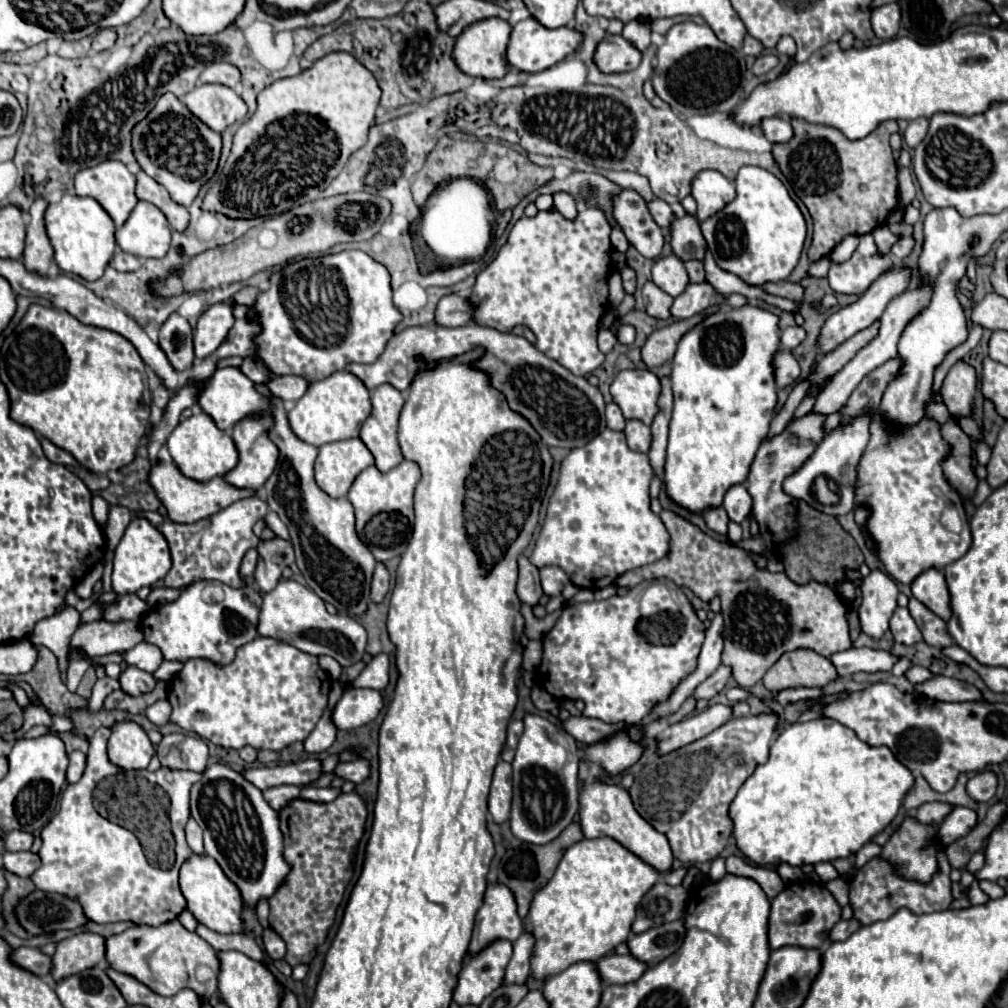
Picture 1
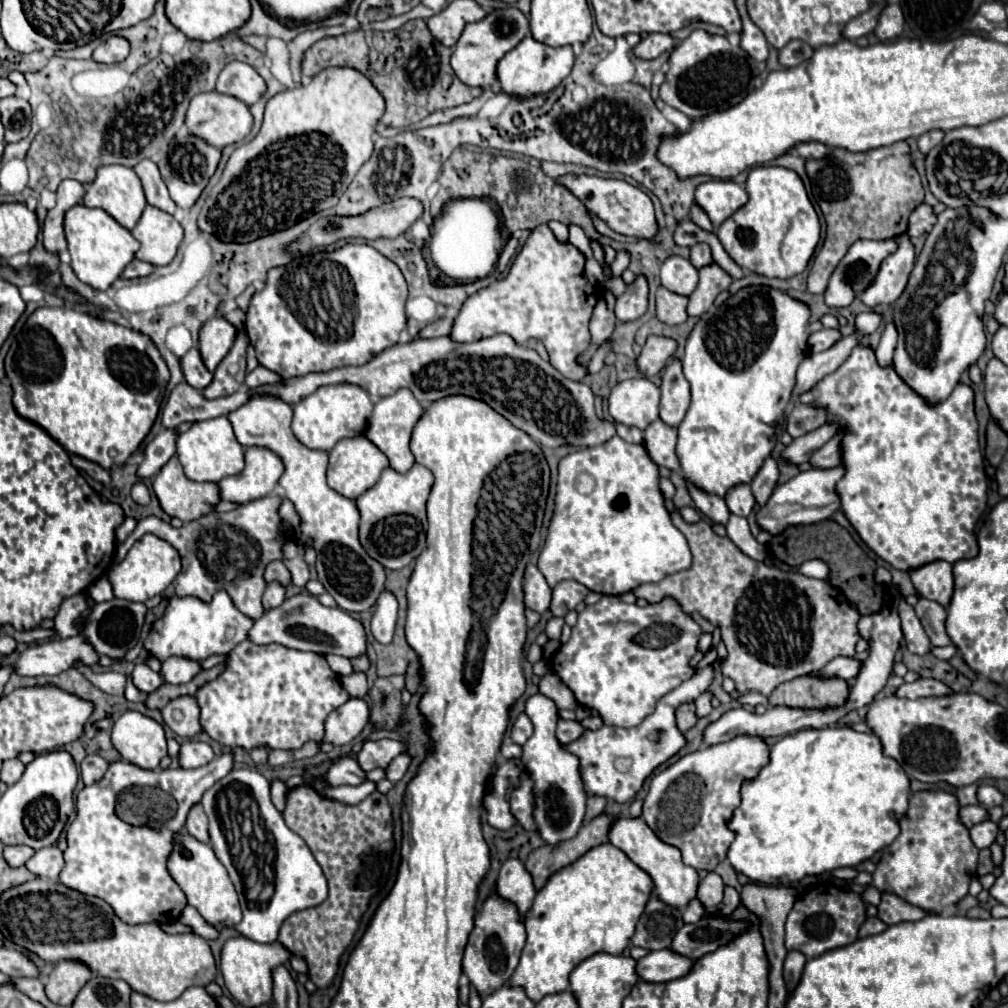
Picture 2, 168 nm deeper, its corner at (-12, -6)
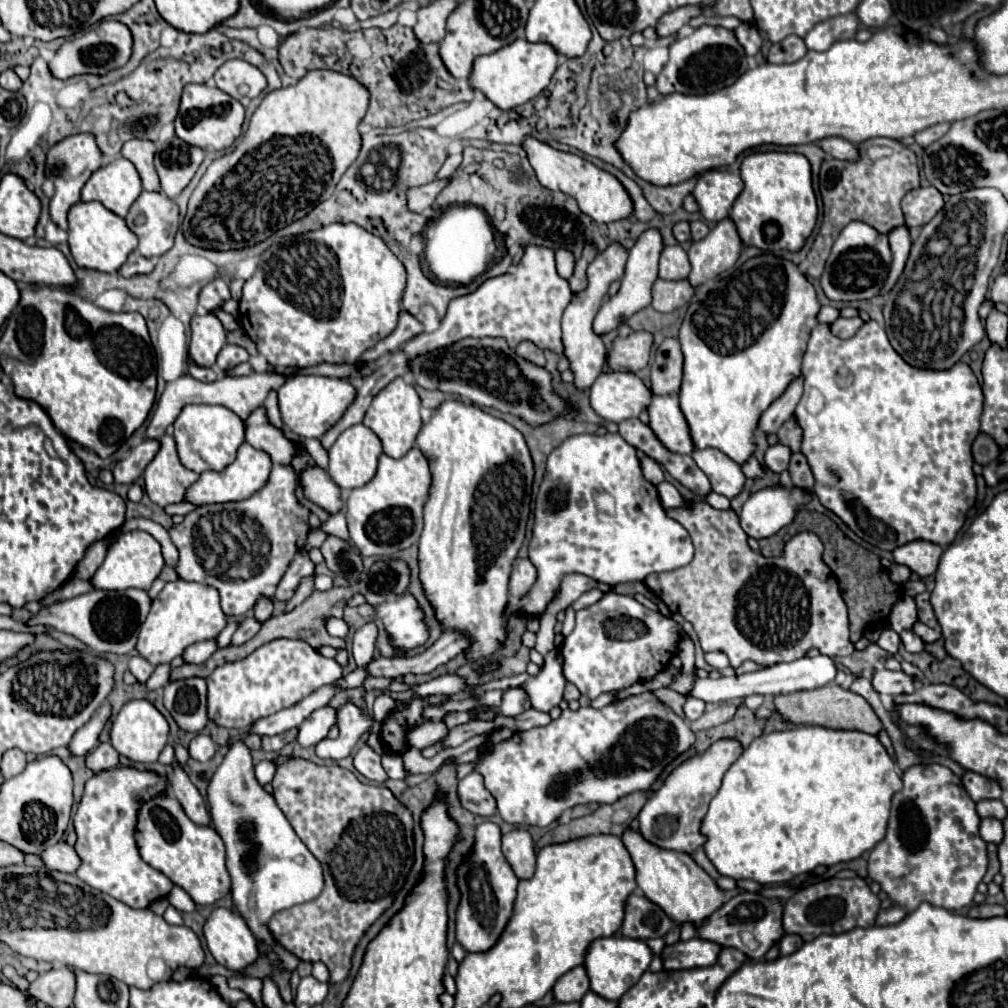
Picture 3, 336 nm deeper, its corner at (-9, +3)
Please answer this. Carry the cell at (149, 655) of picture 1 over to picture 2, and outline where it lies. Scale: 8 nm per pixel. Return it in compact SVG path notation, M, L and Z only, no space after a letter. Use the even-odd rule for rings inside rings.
M170 657L162 663L162 675L166 683L188 683L200 671L200 661L192 661L188 657Z

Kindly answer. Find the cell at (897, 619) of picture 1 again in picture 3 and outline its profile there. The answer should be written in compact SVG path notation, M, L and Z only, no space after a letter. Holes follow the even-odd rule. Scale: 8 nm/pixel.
M903 630L901 640L903 640L903 646L907 652L921 652L925 648L925 642L913 630Z

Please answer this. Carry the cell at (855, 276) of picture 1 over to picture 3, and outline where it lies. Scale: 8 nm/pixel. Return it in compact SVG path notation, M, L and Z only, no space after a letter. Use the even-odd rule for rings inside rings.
M907 226L893 228L893 232L889 232L889 246L891 246L891 252L893 252L893 264L889 266L889 280L885 280L883 292L889 292L893 288L893 284L899 280L899 276L905 268L909 248L911 248L911 238L909 238Z

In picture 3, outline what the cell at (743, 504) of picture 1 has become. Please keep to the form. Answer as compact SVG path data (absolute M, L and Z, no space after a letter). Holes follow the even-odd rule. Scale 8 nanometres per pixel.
M705 448L705 450L695 450L693 460L697 466L707 474L713 492L727 496L729 500L735 498L745 484L745 474L739 464L735 464L731 458L727 458L723 452L715 448Z

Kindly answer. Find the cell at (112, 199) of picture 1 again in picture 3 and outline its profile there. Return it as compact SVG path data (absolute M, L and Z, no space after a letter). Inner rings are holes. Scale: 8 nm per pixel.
M117 158L91 174L81 190L81 200L97 200L107 210L125 218L131 204L139 198L141 192L141 178L137 176L133 164L125 158Z

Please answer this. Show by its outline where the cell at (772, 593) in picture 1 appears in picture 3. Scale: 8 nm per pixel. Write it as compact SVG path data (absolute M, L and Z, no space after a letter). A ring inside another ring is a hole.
M697 502L689 508L667 510L667 516L677 520L689 532L695 556L691 564L647 576L643 584L667 604L671 614L681 614L695 626L703 652L725 652L731 668L739 668L745 660L753 660L759 666L791 662L803 658L813 648L827 656L849 656L855 652L855 646L849 640L847 604L839 594L835 576L821 558L823 544L813 532L799 532L793 536L785 544L783 556L765 558L761 552L749 548L747 536L741 532L739 516L733 510L715 510L707 502Z

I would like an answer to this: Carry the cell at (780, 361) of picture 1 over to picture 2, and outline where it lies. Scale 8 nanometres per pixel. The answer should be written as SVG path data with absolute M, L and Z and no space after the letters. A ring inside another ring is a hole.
M856 345L852 349L852 355L828 377L824 377L816 389L802 393L800 401L812 407L824 407L828 413L828 421L838 425L838 433L842 435L840 441L840 451L842 451L842 467L844 467L844 477L840 479L840 483L836 485L836 495L840 497L840 507L842 513L846 515L846 519L852 523L852 527L856 529L856 533L860 535L860 539L886 563L890 563L894 569L902 569L902 571L910 571L914 567L926 565L930 561L936 559L944 559L944 561L958 561L958 559L968 559L968 557L976 557L978 553L978 545L976 545L976 535L974 535L974 527L986 507L986 473L984 473L984 459L980 453L980 445L978 445L978 421L976 421L976 413L974 413L974 391L972 387L958 383L956 389L952 391L952 395L948 399L944 399L938 405L930 405L924 397L920 397L916 391L912 391L902 377L896 373L896 369L890 367L880 367L876 361L876 353L872 347L864 347L864 345Z

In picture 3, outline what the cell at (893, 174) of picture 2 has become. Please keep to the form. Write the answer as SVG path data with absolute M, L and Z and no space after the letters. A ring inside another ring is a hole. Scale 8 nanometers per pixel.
M875 138L875 140L859 144L857 150L859 150L859 160L851 162L851 160L829 158L829 160L823 160L823 164L821 164L819 192L823 198L823 226L813 242L811 252L807 254L807 260L809 260L807 276L811 276L811 278L819 278L823 274L823 266L825 266L825 260L831 252L831 246L833 246L835 238L839 236L839 232L849 222L863 220L865 224L873 226L881 234L887 234L893 228L903 226L905 220L903 220L903 212L901 212L901 200L909 190L919 188L917 158L899 140ZM871 144L889 146L889 148L893 148L893 154L887 158L869 160L865 156L865 148L869 148Z

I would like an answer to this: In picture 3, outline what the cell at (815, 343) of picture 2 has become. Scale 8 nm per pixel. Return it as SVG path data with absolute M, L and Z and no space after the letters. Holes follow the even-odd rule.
M837 318L829 326L829 330L839 338L851 338L861 328L861 324L863 324L861 318Z

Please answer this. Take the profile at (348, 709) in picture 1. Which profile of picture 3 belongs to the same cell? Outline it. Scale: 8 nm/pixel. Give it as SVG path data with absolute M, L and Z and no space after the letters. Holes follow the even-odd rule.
M323 706L313 712L303 726L299 726L299 736L297 742L301 746L317 746L331 730L331 726L337 724L337 708L333 706Z

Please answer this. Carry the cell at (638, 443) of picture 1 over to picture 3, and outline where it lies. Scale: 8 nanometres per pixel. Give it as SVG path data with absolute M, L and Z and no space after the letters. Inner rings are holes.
M653 396L649 404L649 426L665 448L677 454L691 454L693 442L689 438L687 420L679 408L677 396Z

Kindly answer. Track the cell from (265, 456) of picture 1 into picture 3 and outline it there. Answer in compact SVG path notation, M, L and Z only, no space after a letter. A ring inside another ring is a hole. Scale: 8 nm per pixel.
M243 442L237 450L237 458L233 464L229 464L225 470L221 472L203 472L199 476L199 480L187 490L185 500L203 506L203 504L215 504L215 502L233 502L233 500L245 500L249 496L253 496L269 478L271 472L271 460L267 452L261 452L257 448L253 448L251 444Z

